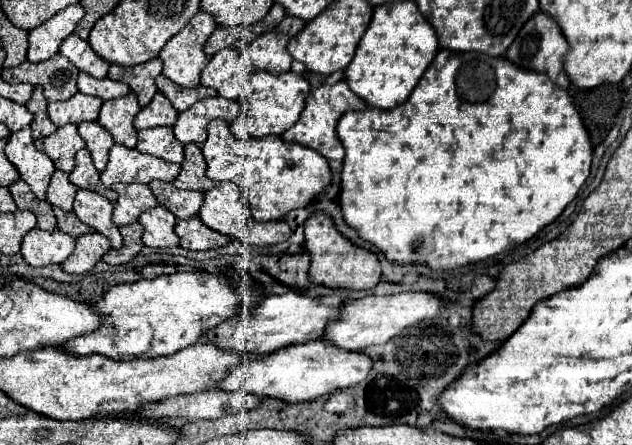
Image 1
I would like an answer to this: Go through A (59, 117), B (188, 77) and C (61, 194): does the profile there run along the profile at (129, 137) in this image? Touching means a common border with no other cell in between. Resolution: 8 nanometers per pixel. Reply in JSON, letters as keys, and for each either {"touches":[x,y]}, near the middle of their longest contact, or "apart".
{"A":{"touches":[100,110]},"B":"apart","C":"apart"}

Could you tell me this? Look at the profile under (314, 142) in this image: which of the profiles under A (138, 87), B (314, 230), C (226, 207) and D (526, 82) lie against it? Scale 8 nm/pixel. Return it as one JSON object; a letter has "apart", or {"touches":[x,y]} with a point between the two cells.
{"A":"apart","B":"apart","C":"apart","D":{"touches":[336,130]}}

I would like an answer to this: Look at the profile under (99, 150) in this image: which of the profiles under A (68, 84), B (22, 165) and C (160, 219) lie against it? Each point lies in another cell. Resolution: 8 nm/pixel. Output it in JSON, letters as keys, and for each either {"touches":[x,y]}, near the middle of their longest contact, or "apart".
{"A":"apart","B":"apart","C":"apart"}

